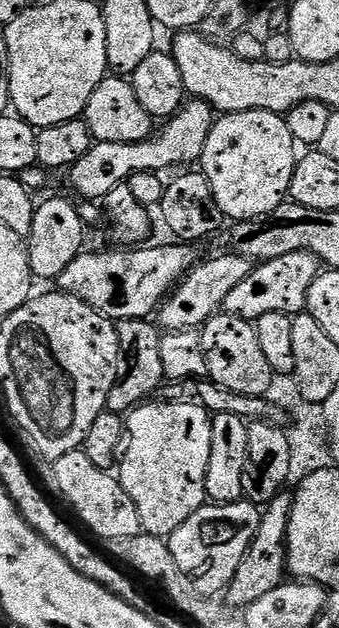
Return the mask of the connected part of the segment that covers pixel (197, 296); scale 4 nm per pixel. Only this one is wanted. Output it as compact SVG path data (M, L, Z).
M224 254L217 255L206 263L198 262L162 301L159 316L161 315L162 323L160 326L165 331L192 331L204 327L210 317L224 308L227 293L231 293L231 289L235 289L235 285L239 285L246 279L247 273L253 271L254 260L242 255Z

